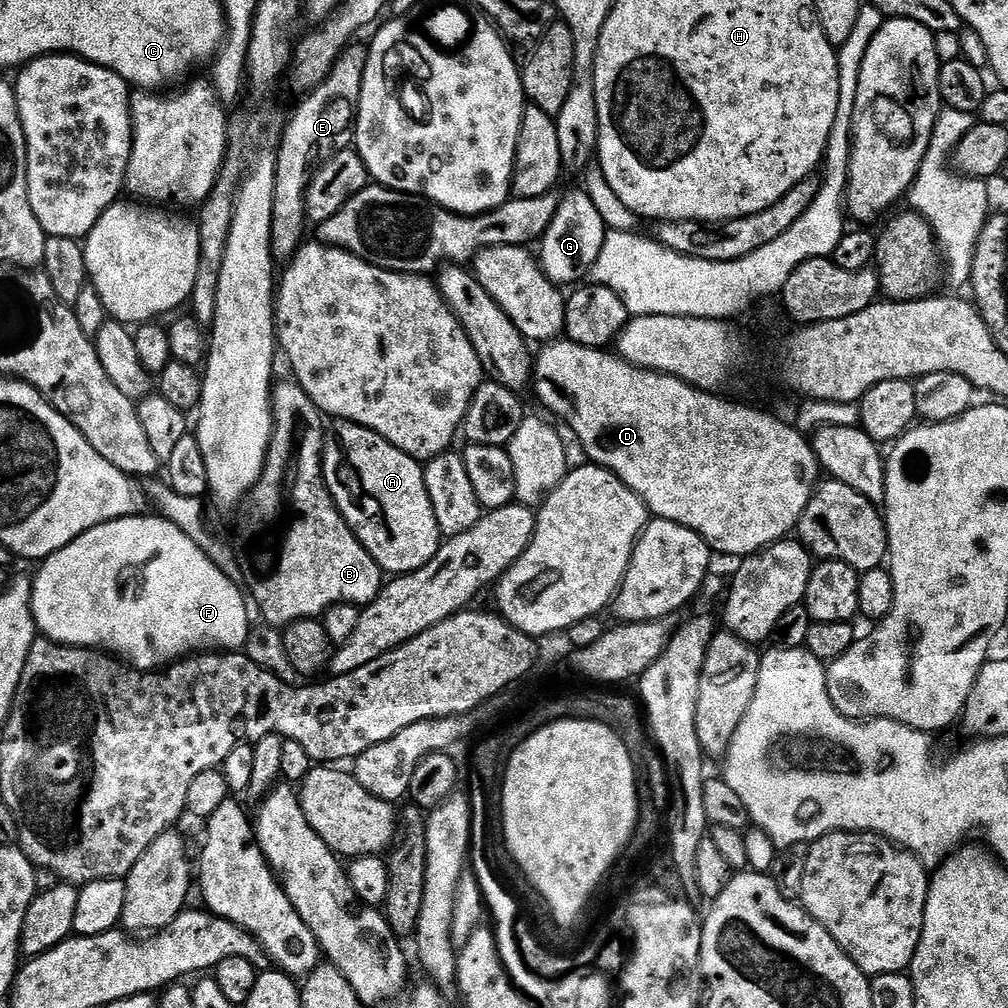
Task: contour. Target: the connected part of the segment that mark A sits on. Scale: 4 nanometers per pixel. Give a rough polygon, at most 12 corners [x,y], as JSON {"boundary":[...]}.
{"boundary":[[337,419],[324,481],[385,573],[442,537],[425,465]]}

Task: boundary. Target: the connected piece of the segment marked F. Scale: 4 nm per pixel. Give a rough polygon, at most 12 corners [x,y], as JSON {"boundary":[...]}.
{"boundary":[[163,515],[39,565],[41,637],[142,672],[247,645],[241,589]]}

